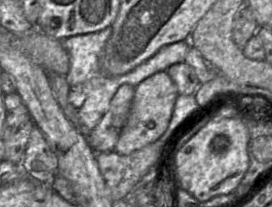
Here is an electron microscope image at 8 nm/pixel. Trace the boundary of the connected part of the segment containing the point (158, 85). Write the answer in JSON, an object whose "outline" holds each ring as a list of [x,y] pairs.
{"outline":[[[166,71],[157,72],[134,87],[134,98],[129,116],[121,130],[114,151],[128,155],[159,139],[167,130],[174,105],[179,96],[177,87]]]}

